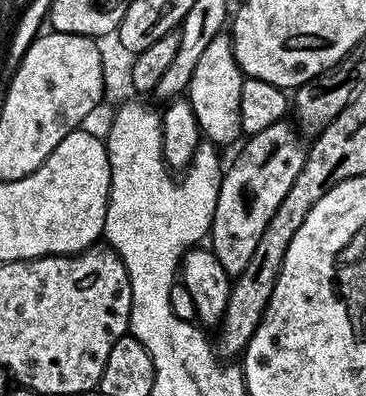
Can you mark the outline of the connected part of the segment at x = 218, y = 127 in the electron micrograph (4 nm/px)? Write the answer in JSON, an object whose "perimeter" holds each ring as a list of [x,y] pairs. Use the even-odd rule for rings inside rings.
{"perimeter":[[[226,32],[217,34],[213,43],[205,47],[185,94],[186,100],[190,101],[193,107],[193,115],[197,115],[200,134],[216,147],[233,144],[243,133],[241,87],[244,80],[245,74],[235,58],[230,36]]]}

